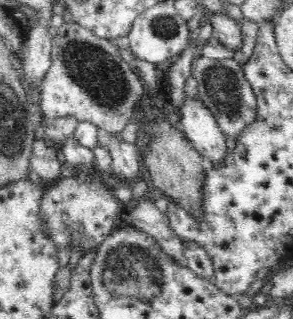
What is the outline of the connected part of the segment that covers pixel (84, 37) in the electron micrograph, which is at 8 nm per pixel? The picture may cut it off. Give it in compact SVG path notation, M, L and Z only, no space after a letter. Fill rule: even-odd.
M75 21L63 22L52 37L51 67L41 91L41 108L46 119L71 118L77 123L88 122L105 130L112 139L123 138L125 126L131 120L134 108L144 94L140 76L119 54L118 46L108 38L99 37Z

